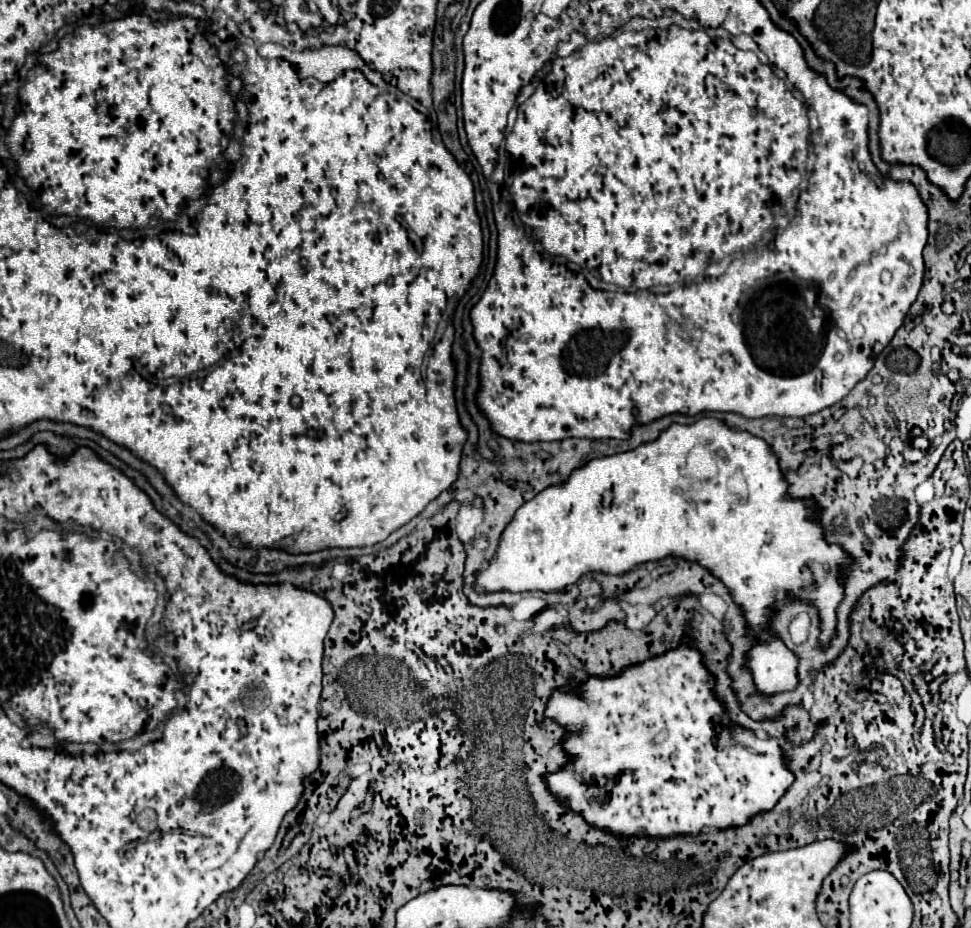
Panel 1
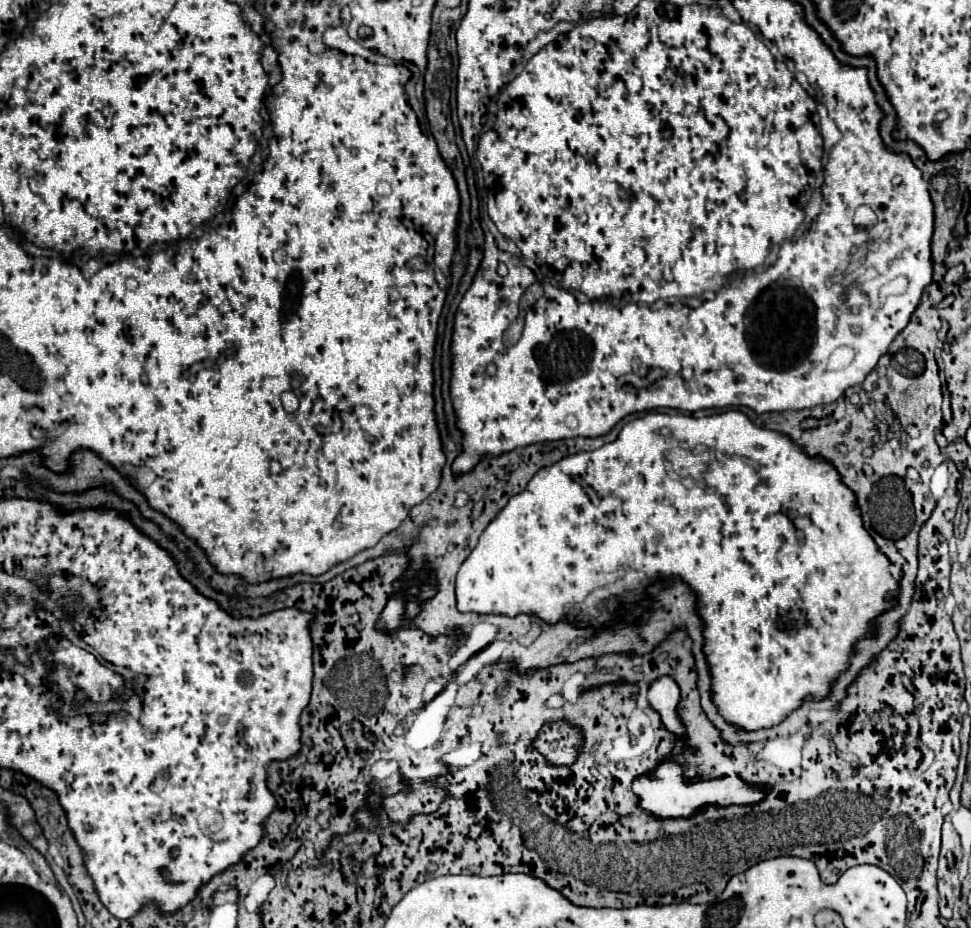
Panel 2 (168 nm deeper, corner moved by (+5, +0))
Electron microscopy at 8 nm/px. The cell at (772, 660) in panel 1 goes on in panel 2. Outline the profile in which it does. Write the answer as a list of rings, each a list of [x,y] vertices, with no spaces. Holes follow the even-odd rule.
[[[727,410],[723,414],[713,414],[705,418],[649,412],[643,418],[635,418],[627,422],[621,428],[615,442],[603,444],[601,448],[591,452],[569,454],[563,460],[537,470],[535,476],[529,480],[527,488],[521,494],[511,496],[505,508],[501,508],[495,520],[491,520],[489,526],[483,530],[477,546],[473,548],[473,552],[467,556],[467,560],[461,564],[457,572],[455,594],[457,594],[459,612],[503,614],[503,616],[529,614],[551,624],[561,622],[561,616],[565,614],[565,618],[579,628],[591,626],[593,630],[599,630],[599,628],[605,628],[609,622],[625,620],[625,618],[627,620],[631,618],[631,622],[637,624],[637,618],[641,618],[641,614],[651,606],[651,598],[647,598],[645,594],[647,588],[653,584],[651,578],[671,578],[671,576],[679,576],[697,596],[695,610],[703,622],[703,654],[711,672],[711,700],[727,724],[743,730],[773,728],[781,724],[793,710],[797,710],[807,698],[811,700],[827,698],[831,692],[831,686],[849,668],[849,660],[855,652],[857,640],[871,634],[877,616],[897,606],[899,582],[901,582],[901,570],[889,562],[889,558],[879,550],[871,534],[865,530],[855,492],[843,482],[841,474],[829,460],[825,460],[823,456],[813,456],[813,458],[807,456],[803,448],[797,446],[789,436],[755,426],[751,418],[741,410]],[[695,446],[703,446],[707,450],[705,452],[689,450]],[[665,462],[671,462],[677,474],[681,476],[687,474],[701,484],[697,484],[697,488],[685,488],[681,482],[671,480],[665,472]]]

